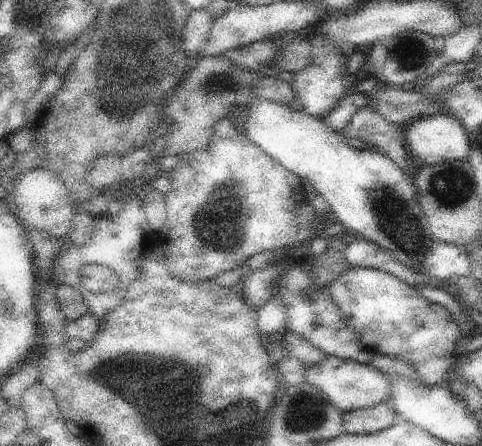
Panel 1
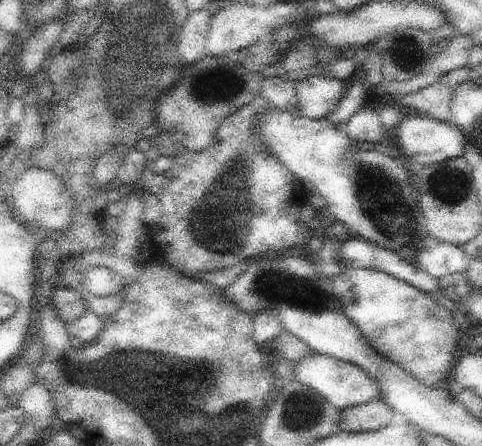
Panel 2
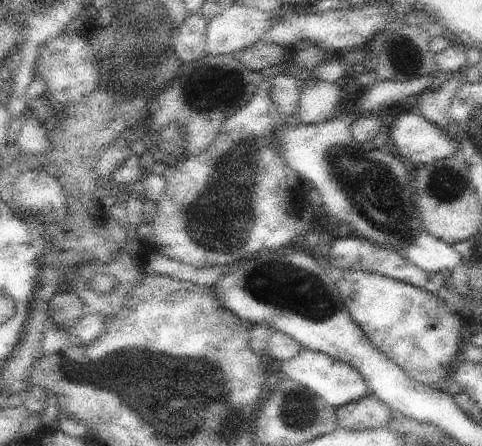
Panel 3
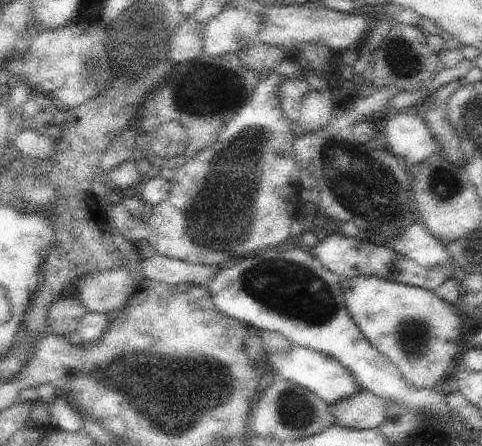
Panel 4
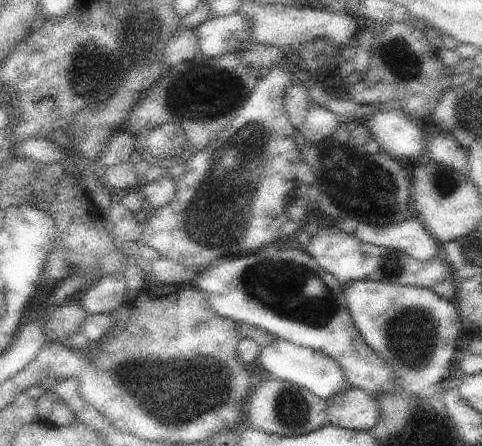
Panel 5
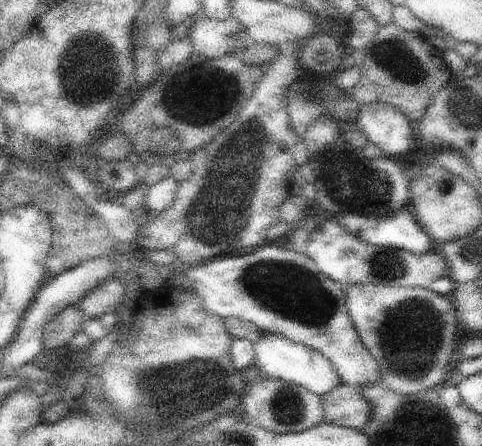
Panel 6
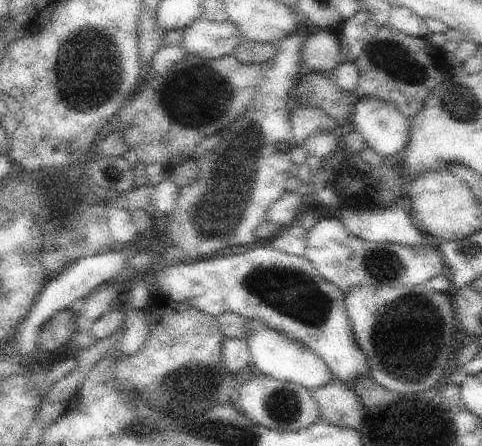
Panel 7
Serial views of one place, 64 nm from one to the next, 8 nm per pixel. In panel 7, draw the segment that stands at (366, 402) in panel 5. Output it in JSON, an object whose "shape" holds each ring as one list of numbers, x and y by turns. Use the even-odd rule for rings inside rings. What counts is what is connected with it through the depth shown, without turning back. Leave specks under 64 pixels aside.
{"shape":[[332,377,327,385,315,388,312,396,320,409,322,420,329,425,358,430,364,422,364,405,360,397,338,377]]}

